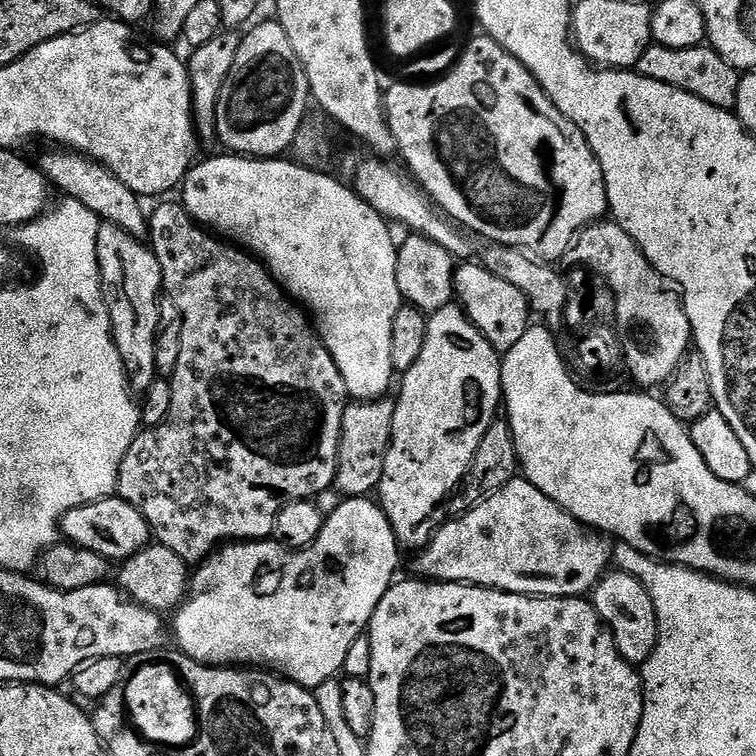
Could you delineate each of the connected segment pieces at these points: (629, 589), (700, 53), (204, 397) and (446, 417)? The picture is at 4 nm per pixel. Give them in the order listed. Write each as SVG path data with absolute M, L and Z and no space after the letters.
M619 570L609 571L596 585L590 600L595 604L600 619L611 630L614 642L624 659L629 660L634 666L645 664L650 654L654 654L654 646L658 642L658 618L654 602L642 586L642 582Z
M653 43L652 47L646 50L646 54L642 54L635 71L641 72L646 78L654 78L678 90L694 94L702 98L702 102L710 102L710 106L732 110L738 102L741 73L734 66L730 66L730 62L726 62L726 58L719 56L710 46L674 50Z
M168 202L157 203L160 205L154 210L151 209L147 239L162 270L163 291L167 299L172 300L174 306L178 306L184 319L182 351L178 354L178 366L170 378L170 414L157 428L144 428L137 432L120 467L116 492L121 500L130 502L130 506L134 506L144 515L146 522L152 527L155 543L174 550L174 554L181 556L188 565L196 566L229 542L269 539L276 531L276 516L285 504L293 504L296 500L312 500L335 485L342 438L342 416L349 406L350 397L346 382L330 350L326 350L326 346L320 341L320 333L316 331L309 313L273 280L267 267L247 251L205 231L184 209L183 203L164 203Z
M450 303L428 316L422 354L418 354L418 362L403 373L400 397L394 400L396 409L392 441L378 489L378 503L384 509L401 549L428 547L429 540L445 523L446 515L440 507L443 504L445 507L449 497L463 484L464 475L470 470L470 462L474 462L474 454L478 454L482 434L486 434L493 420L497 419L496 407L499 409L502 404L501 363L501 353L472 325L463 308Z

